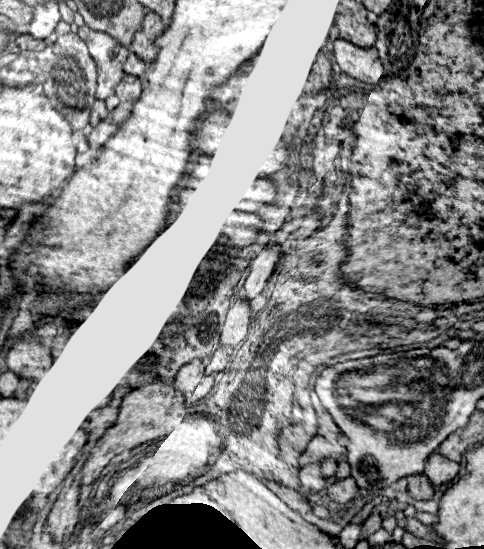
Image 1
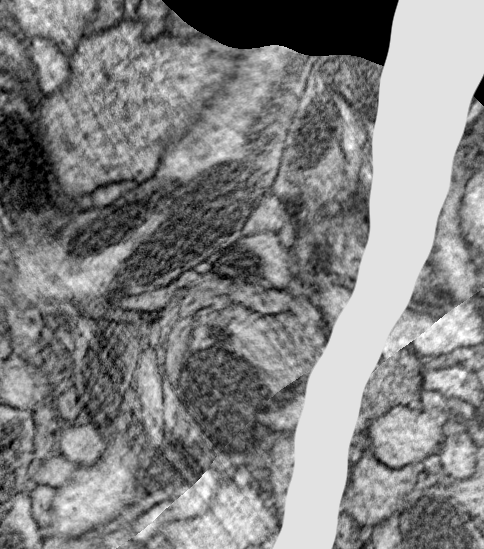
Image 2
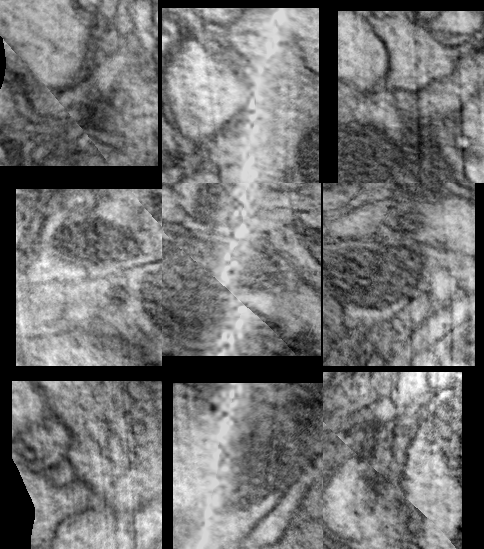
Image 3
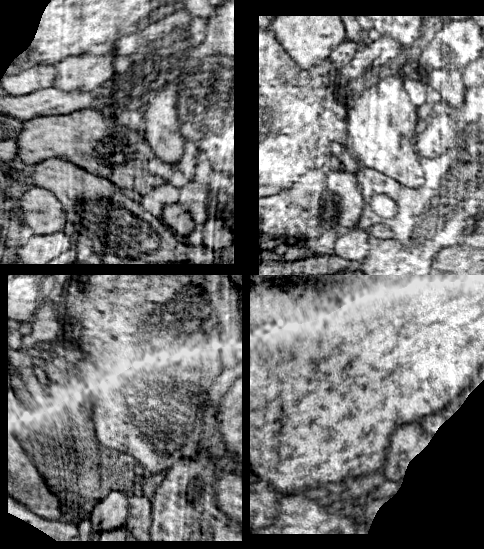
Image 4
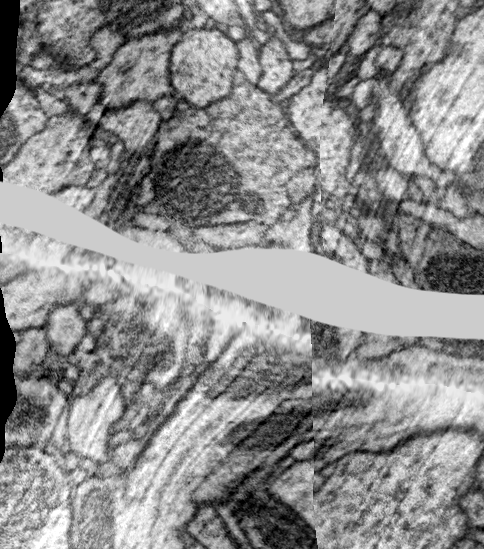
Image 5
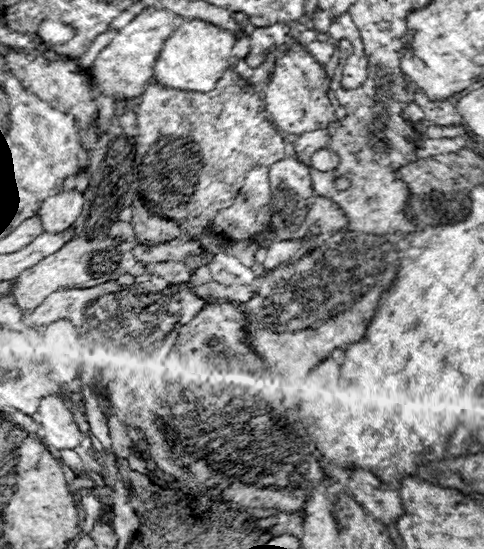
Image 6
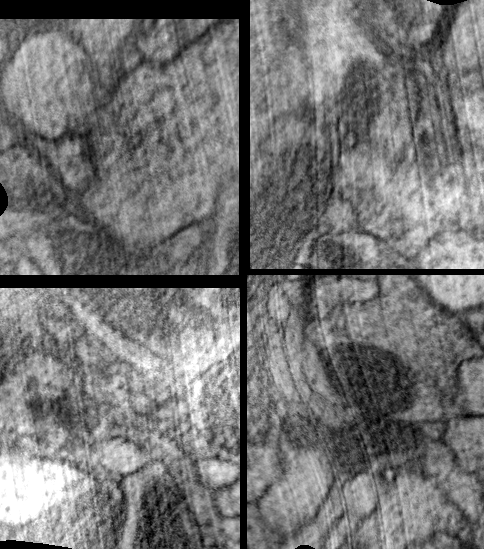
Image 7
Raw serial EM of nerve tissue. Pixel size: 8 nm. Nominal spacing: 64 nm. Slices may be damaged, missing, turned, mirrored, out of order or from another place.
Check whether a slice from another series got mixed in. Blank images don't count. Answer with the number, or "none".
1

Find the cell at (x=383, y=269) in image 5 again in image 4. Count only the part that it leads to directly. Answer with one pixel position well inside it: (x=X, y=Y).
(x=352, y=247)

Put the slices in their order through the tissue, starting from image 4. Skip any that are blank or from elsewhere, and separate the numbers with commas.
4, 6, 7, 3, 2, 5

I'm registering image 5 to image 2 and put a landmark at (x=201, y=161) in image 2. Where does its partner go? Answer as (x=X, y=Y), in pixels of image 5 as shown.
(x=385, y=410)

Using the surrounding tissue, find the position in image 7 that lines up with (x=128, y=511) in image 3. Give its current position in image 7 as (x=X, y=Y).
(x=83, y=133)

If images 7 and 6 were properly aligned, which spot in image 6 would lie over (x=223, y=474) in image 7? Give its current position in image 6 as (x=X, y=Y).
(x=59, y=330)

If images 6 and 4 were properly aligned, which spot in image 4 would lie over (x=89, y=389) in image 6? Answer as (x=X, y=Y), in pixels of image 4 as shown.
(x=75, y=280)

